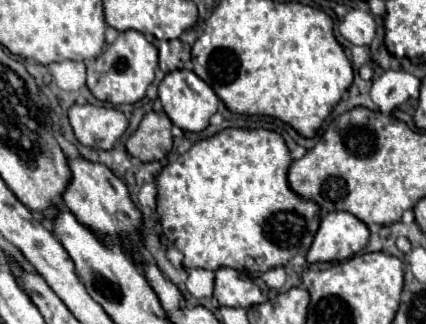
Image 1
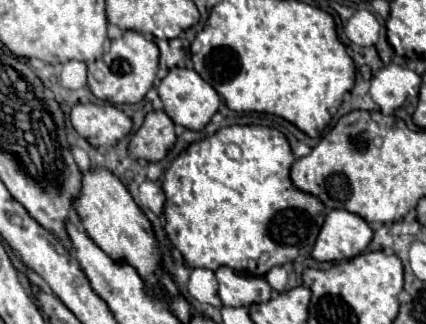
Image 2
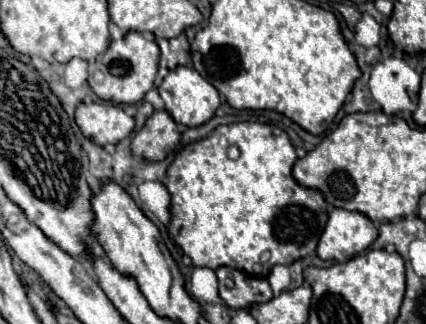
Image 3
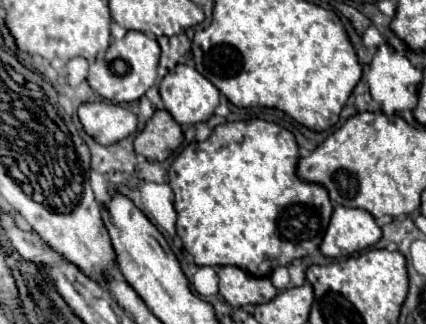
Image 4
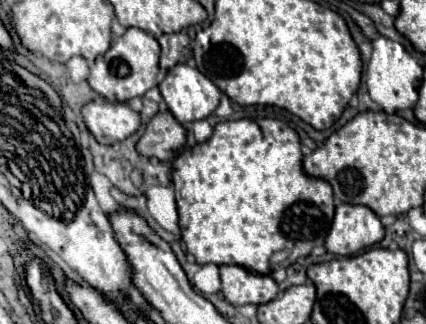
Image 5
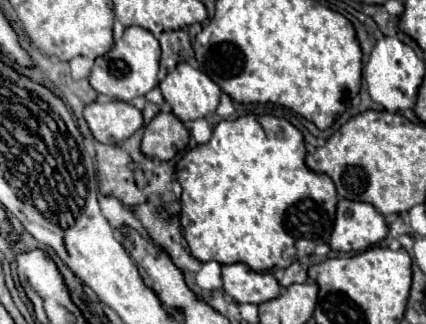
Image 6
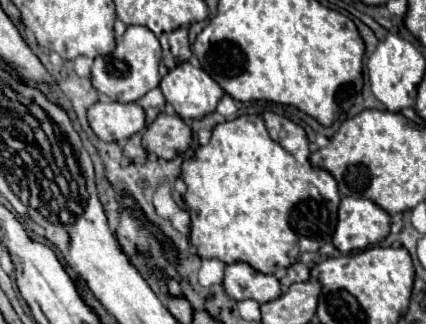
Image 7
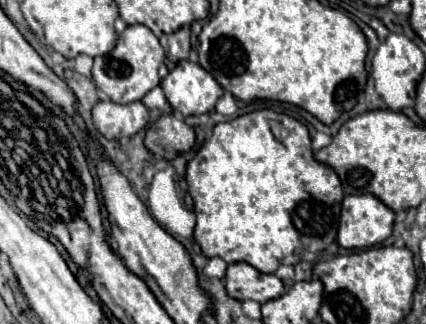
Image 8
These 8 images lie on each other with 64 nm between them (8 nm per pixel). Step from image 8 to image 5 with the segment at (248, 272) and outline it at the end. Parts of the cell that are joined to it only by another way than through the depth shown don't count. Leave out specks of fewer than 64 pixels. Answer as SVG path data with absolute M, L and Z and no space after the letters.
M220 266L220 278L222 294L232 306L258 306L278 296L278 284L270 276L260 276L240 266Z

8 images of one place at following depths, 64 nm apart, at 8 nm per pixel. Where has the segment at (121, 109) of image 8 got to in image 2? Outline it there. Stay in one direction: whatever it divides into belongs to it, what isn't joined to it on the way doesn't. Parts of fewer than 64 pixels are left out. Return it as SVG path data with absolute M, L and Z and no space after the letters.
M76 104L70 112L74 130L94 148L116 146L132 128L132 120L112 104Z

